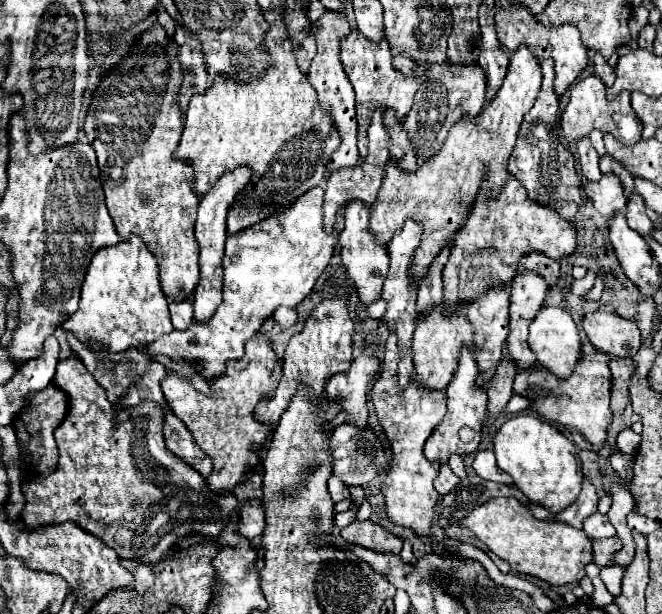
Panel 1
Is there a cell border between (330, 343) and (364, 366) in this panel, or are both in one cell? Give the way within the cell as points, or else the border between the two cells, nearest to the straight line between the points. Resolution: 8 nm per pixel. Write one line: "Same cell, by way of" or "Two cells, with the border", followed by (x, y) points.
Two cells, with the border (324, 396), (324, 388), (325, 385), (328, 383), (328, 380), (331, 380), (332, 376), (338, 375), (339, 373), (347, 372), (350, 369), (353, 359)

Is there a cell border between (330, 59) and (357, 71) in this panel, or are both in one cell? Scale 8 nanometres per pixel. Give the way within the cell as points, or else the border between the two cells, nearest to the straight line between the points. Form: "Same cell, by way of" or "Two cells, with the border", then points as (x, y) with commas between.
Two cells, with the border (351, 30), (349, 36), (346, 36), (341, 41), (340, 58), (344, 72), (348, 75), (355, 90), (358, 125), (357, 147), (359, 151)

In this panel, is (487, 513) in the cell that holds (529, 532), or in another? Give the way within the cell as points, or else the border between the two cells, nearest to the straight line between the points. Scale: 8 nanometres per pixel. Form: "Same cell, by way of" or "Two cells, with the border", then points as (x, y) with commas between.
Same cell, by way of (510, 525)

